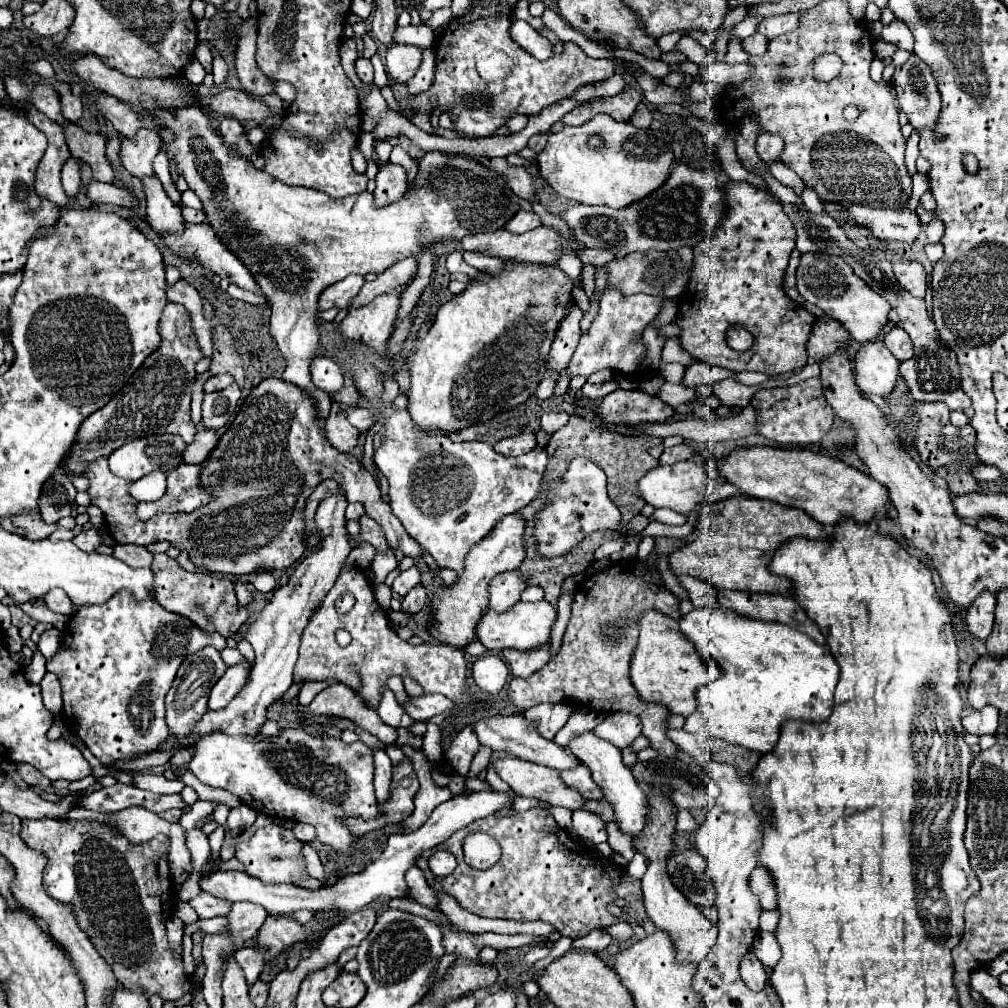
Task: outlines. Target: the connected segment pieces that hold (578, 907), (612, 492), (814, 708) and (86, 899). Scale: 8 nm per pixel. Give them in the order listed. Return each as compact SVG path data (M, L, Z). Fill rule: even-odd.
M534 807L528 811L512 811L510 815L490 815L478 819L462 831L456 831L442 843L442 849L448 849L456 859L458 867L448 877L434 877L428 869L430 855L436 849L428 849L416 857L416 865L424 871L432 889L452 895L458 905L478 917L498 917L514 921L548 921L562 935L576 939L586 937L592 929L606 929L618 921L628 921L642 925L648 919L640 881L630 877L626 867L616 865L610 857L594 855L586 845L578 845L572 835L562 829L554 817L542 809ZM484 831L492 835L502 847L502 859L488 871L478 871L466 865L462 853L462 841L468 833ZM616 897L626 899L626 909L622 917L614 917L606 911L606 905Z
M572 415L568 425L564 425L560 431L550 435L550 441L546 445L546 453L548 453L546 479L548 479L548 485L552 481L556 481L568 469L568 463L574 457L582 455L582 457L590 459L608 475L608 495L612 501L618 503L620 513L622 513L622 523L628 525L630 519L640 515L642 507L646 505L646 501L642 501L642 497L638 495L636 485L650 469L658 467L658 459L660 459L662 451L664 451L664 445L662 445L662 439L658 439L658 437L620 435L620 433L608 431L606 427L600 427L584 417Z
M696 607L692 613L680 619L680 629L704 657L712 657L724 671L720 679L700 687L698 691L698 711L704 717L706 729L712 737L764 755L776 747L780 727L786 721L822 723L832 715L834 687L838 683L840 667L834 661L830 649L812 641L806 633L800 633L792 627L782 627L780 623L736 615L724 607Z
M24 819L20 837L30 849L48 857L44 871L48 895L72 905L78 925L88 933L98 953L114 967L122 987L144 991L146 997L158 995L162 1001L178 1001L192 989L192 979L184 973L182 959L174 957L166 937L166 921L174 913L166 859L170 839L166 835L156 835L140 845L128 845L128 839L108 821Z

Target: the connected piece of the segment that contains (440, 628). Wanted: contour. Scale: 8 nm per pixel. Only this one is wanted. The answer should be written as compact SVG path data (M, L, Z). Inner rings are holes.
M512 513L512 515L504 515L502 519L498 519L498 523L494 525L494 531L490 531L484 539L480 539L470 553L466 555L466 563L464 563L464 573L458 575L454 585L442 585L434 591L432 597L432 607L430 607L430 625L428 625L428 633L430 637L434 637L436 641L452 647L452 649L464 649L466 645L470 645L476 635L476 623L482 617L482 613L488 607L488 585L490 581L504 571L510 569L518 569L520 563L526 557L524 551L524 531L526 531L526 521L520 513Z

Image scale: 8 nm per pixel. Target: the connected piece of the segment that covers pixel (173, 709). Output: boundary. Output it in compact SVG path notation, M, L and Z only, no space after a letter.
M210 645L200 649L198 653L188 655L182 661L182 665L176 673L176 679L174 679L174 683L166 695L166 721L168 721L170 733L174 737L178 737L178 741L184 749L196 747L194 727L202 719L202 715L208 711L208 707L206 707L208 705L208 693L214 687L214 683L226 673L226 669L228 669L228 665L222 661L220 653Z

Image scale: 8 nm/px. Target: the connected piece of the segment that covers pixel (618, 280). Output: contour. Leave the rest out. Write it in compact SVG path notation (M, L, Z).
M682 247L674 251L646 251L646 253L628 253L624 259L616 259L606 263L604 269L608 273L606 287L620 291L622 295L646 293L656 297L680 297L690 279L692 267L692 249Z

